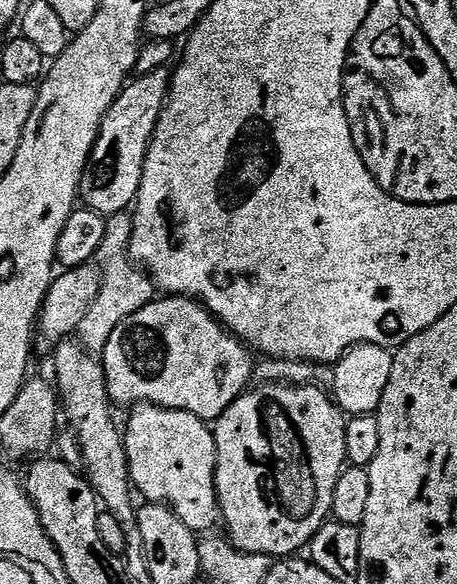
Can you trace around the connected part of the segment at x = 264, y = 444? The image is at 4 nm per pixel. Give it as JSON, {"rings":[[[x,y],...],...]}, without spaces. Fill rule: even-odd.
{"rings":[[[271,384],[241,394],[214,422],[215,494],[219,496],[226,536],[242,553],[287,559],[299,548],[310,546],[322,525],[331,517],[333,491],[348,464],[345,431],[348,418],[342,409],[319,390],[318,384]]]}

